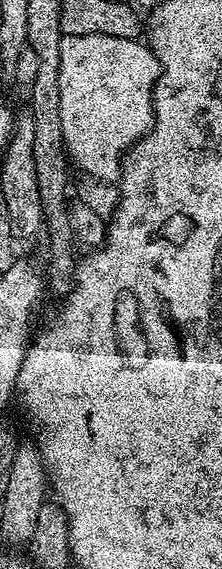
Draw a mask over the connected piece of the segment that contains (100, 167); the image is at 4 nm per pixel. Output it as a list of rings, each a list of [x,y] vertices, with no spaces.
[[[69,35],[61,39],[61,131],[65,131],[65,143],[67,144],[68,158],[80,170],[80,174],[95,177],[99,181],[115,183],[120,180],[123,172],[123,159],[127,151],[132,149],[140,139],[151,130],[155,124],[155,84],[159,78],[159,61],[155,54],[142,40],[130,37],[129,39],[117,39],[113,35]]]

